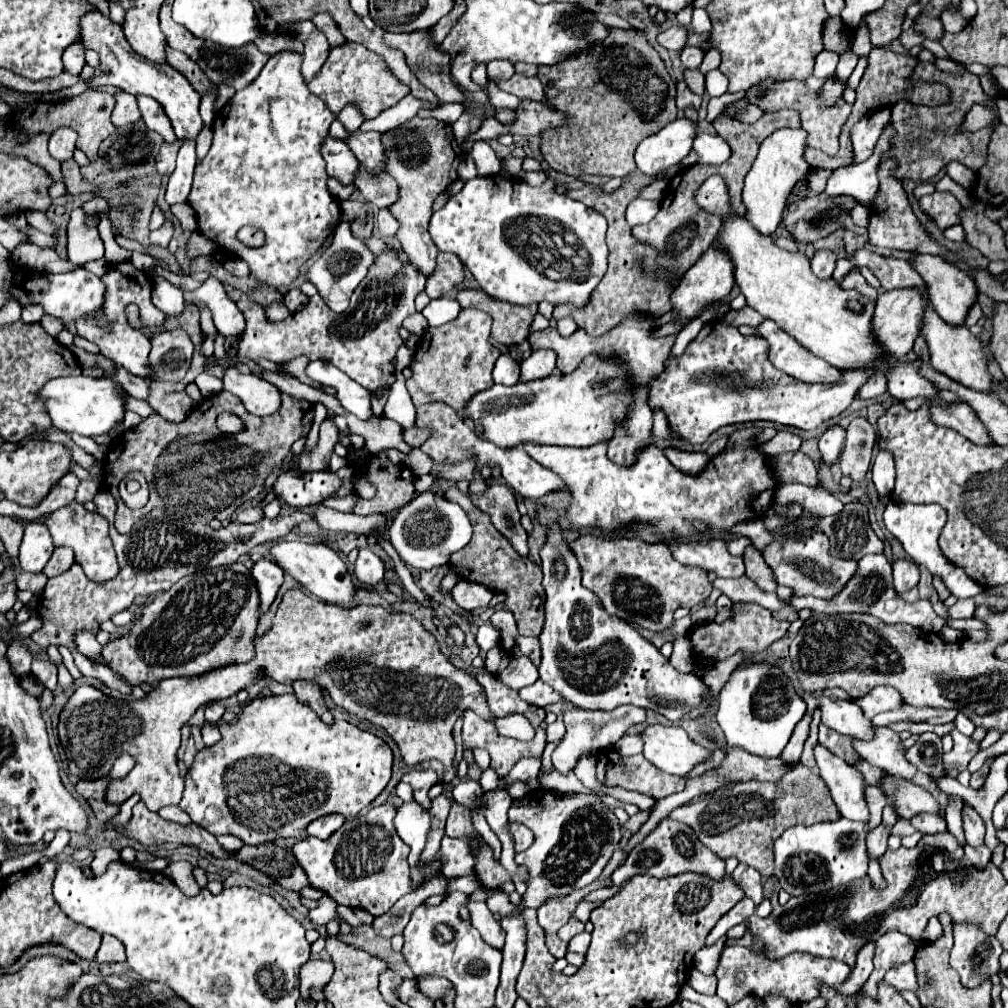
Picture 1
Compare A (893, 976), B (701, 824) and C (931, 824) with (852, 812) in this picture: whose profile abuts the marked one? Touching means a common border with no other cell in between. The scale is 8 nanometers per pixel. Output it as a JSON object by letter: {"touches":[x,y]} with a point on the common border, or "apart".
{"A":"apart","B":{"touches":[828,790]},"C":"apart"}

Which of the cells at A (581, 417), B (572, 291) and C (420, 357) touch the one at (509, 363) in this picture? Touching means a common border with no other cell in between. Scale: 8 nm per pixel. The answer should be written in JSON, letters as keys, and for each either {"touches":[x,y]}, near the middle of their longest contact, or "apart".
{"A":{"touches":[505,384]},"B":"apart","C":{"touches":[493,368]}}

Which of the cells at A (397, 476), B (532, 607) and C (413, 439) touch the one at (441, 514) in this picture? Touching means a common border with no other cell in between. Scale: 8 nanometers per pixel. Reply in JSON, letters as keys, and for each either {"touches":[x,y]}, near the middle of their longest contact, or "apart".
{"A":{"touches":[404,505]},"B":{"touches":[471,534]},"C":"apart"}

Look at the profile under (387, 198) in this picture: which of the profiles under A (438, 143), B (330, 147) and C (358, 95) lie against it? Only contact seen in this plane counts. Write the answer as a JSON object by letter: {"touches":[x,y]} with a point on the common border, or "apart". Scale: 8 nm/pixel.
{"A":{"touches":[397,186]},"B":{"touches":[356,172]},"C":"apart"}

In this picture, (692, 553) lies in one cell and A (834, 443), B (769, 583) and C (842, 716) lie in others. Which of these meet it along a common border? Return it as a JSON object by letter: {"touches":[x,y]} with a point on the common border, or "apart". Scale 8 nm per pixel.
{"A":"apart","B":{"touches":[744,564]},"C":"apart"}

